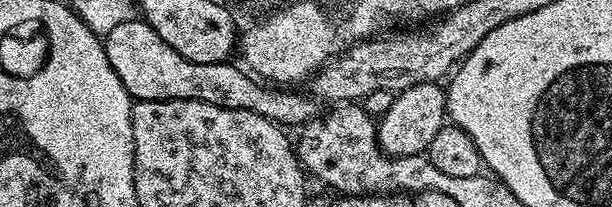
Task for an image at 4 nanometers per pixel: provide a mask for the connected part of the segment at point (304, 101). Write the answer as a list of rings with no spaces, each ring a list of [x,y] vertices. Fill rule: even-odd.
[[[141,17],[123,21],[123,25],[115,25],[115,29],[111,29],[111,33],[103,37],[103,42],[111,69],[115,69],[119,81],[123,81],[123,89],[127,89],[134,100],[207,101],[207,105],[219,105],[223,109],[254,111],[259,113],[259,117],[267,117],[286,129],[300,128],[318,118],[318,100],[312,94],[296,95],[293,92],[296,90],[266,85],[254,78],[244,66],[236,67],[233,61],[217,64],[196,64],[195,61],[189,61],[175,49],[171,49]]]

